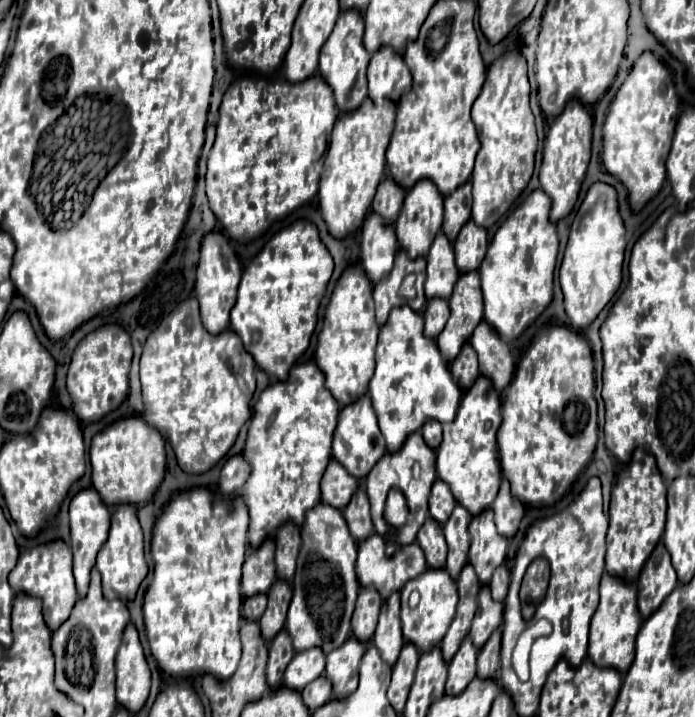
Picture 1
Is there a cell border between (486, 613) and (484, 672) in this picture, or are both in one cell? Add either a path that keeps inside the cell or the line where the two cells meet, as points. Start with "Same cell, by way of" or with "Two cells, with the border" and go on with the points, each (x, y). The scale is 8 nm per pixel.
Two cells, with the border (478, 651), (481, 650), (481, 648), (483, 648), (484, 646), (484, 643), (487, 643), (488, 639), (491, 638), (491, 636), (498, 629), (500, 629)

